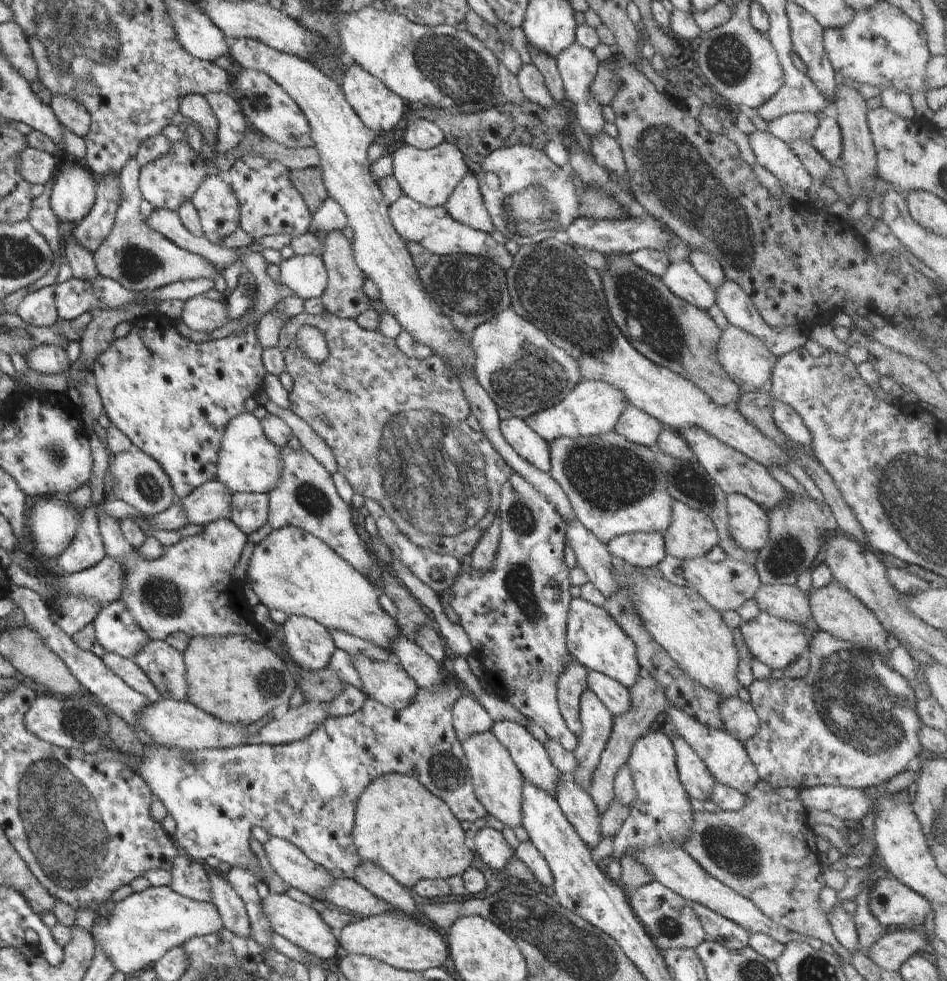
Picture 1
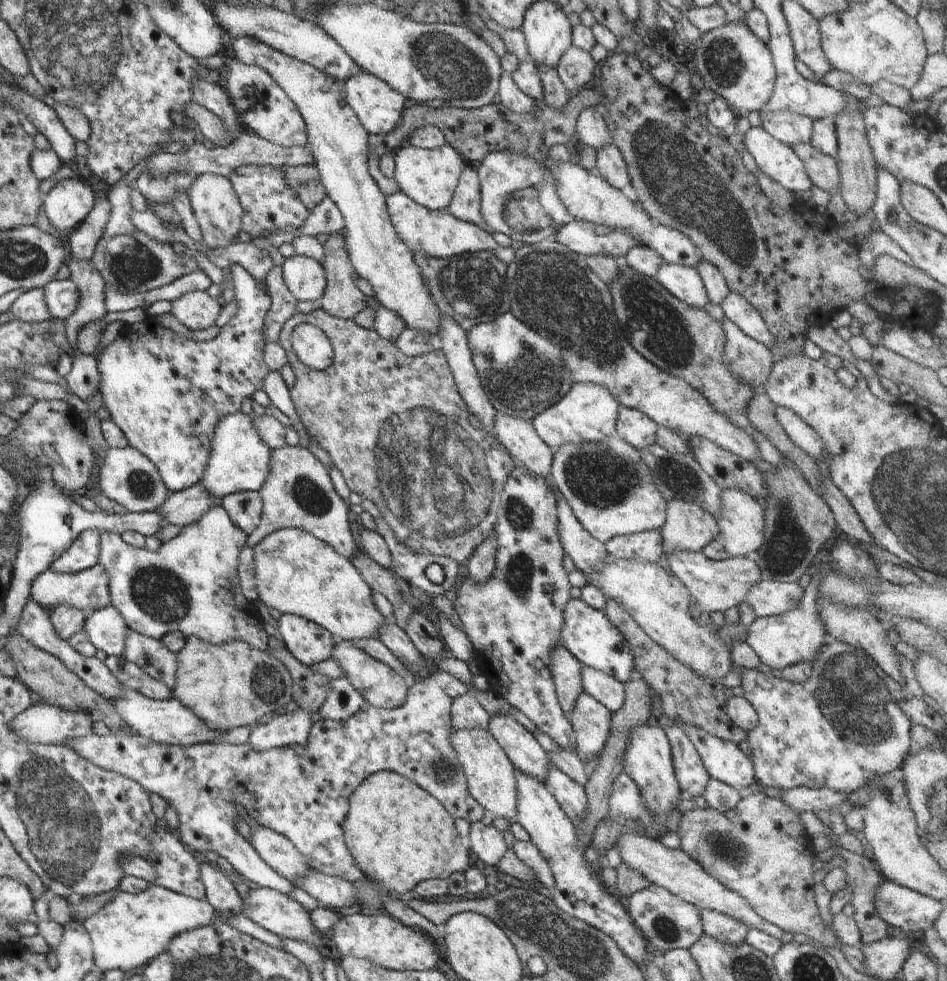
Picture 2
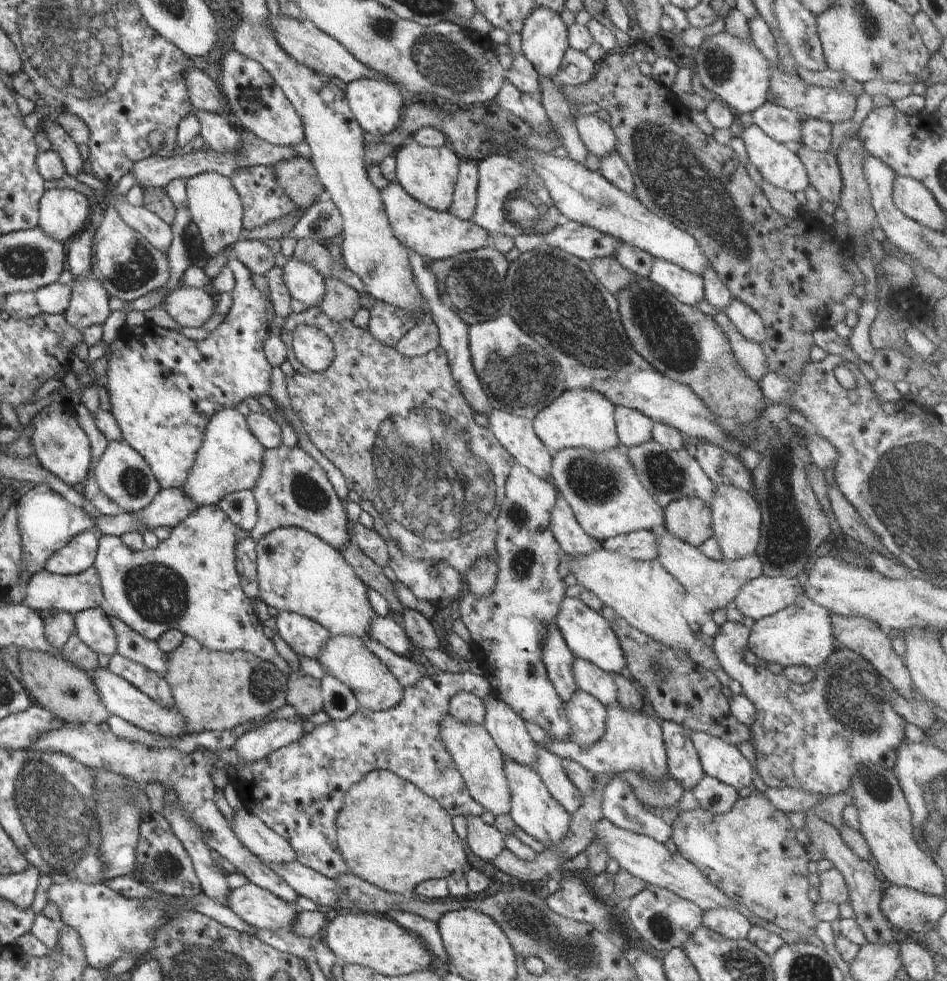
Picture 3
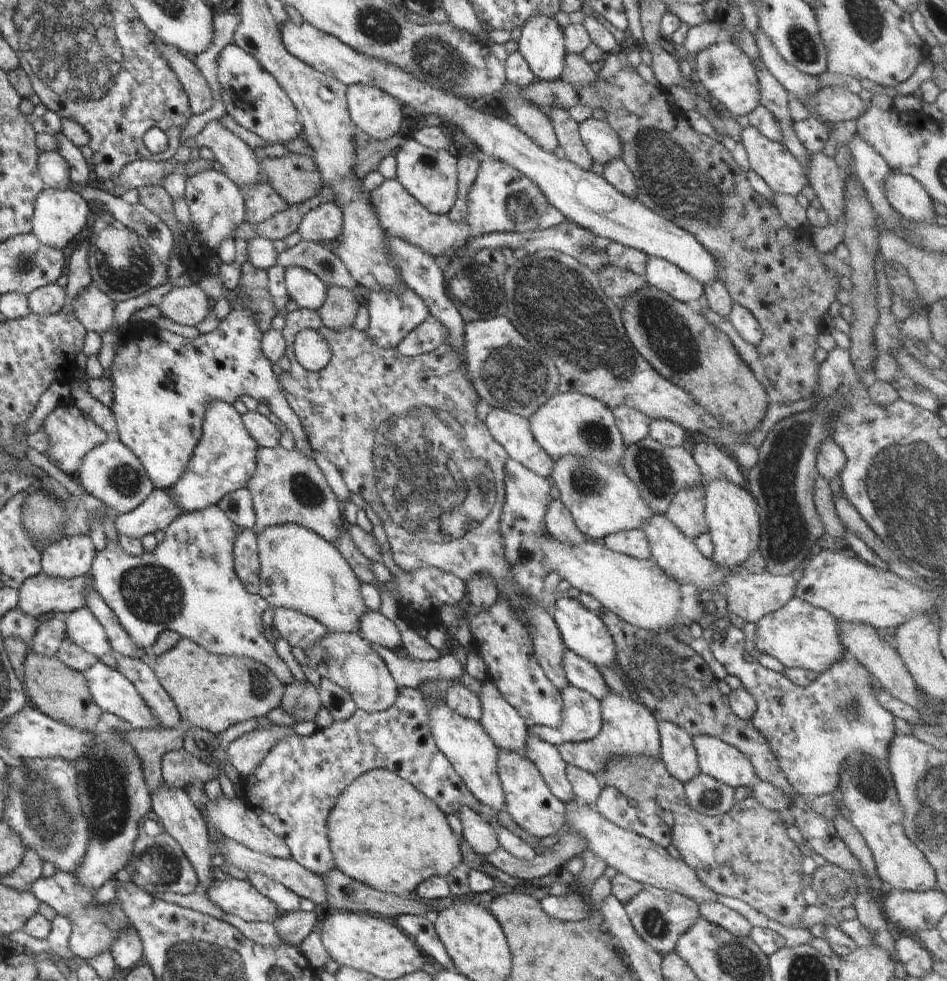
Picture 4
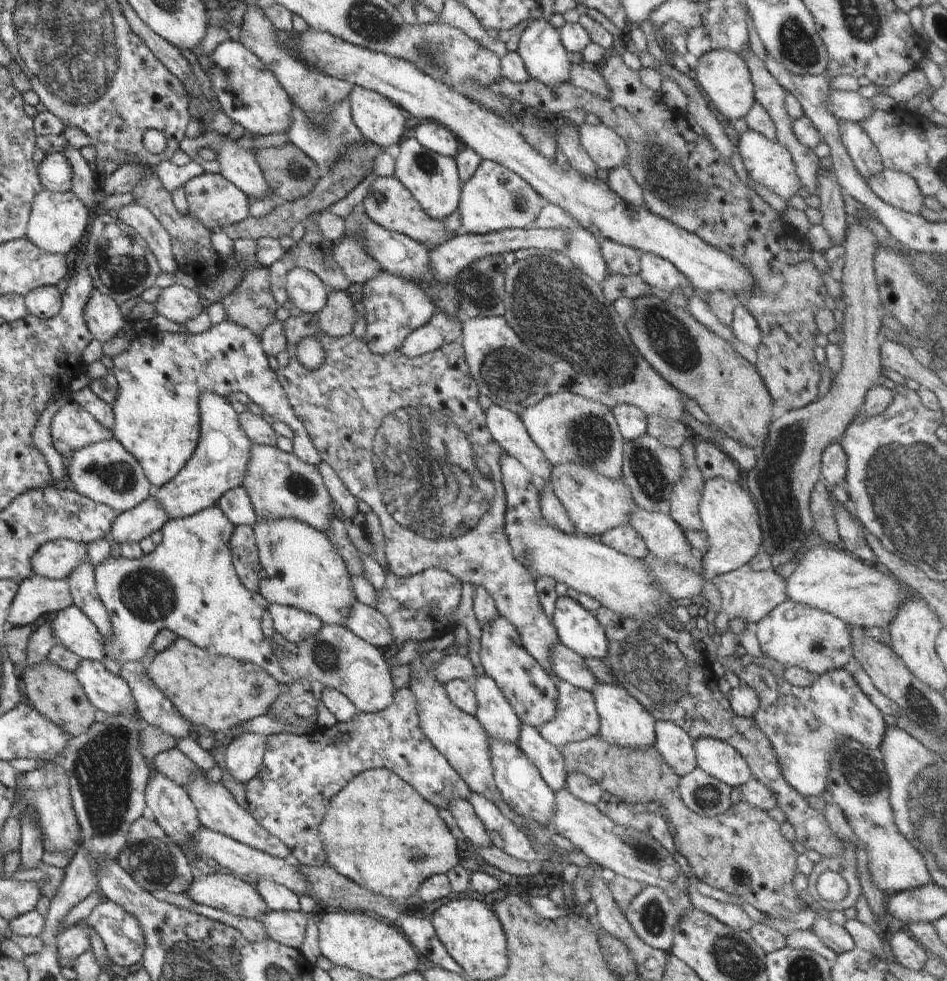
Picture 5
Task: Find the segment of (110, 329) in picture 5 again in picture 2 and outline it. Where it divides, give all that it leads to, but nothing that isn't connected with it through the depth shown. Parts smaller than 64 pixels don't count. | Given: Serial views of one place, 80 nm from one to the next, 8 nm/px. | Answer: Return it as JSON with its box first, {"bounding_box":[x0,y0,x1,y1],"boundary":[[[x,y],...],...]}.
{"bounding_box":[66,260,108,341],"boundary":[[[71,260],[68,264],[71,280],[78,290],[78,304],[72,316],[66,320],[67,338],[74,341],[79,330],[86,324],[104,319],[108,310],[104,304],[106,284],[102,276],[88,260]]]}

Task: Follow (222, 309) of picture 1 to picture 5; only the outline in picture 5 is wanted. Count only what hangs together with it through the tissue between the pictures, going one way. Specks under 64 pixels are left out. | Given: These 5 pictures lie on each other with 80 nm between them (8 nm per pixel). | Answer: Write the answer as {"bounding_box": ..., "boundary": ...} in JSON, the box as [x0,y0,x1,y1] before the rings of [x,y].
{"bounding_box":[153,285,204,325],"boundary":[[[183,285],[161,289],[160,296],[153,305],[158,315],[181,325],[185,325],[189,320],[204,312],[202,298],[198,295],[197,290]]]}

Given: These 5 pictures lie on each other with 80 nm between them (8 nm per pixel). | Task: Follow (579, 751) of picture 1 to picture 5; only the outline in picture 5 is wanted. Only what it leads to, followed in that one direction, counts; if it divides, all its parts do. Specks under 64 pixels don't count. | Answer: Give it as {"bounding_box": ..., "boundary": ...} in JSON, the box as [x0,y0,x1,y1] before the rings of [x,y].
{"bounding_box":[538,680,599,749],"boundary":[[[558,680],[555,717],[538,729],[538,732],[557,749],[599,734],[599,714],[595,698],[590,691],[569,682]]]}

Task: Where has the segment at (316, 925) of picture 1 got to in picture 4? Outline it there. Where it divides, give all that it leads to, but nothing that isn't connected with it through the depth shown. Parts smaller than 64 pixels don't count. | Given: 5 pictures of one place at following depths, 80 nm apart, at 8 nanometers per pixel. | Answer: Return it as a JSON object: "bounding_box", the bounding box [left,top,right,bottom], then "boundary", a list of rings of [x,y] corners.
{"bounding_box":[203,876,282,924],"boundary":[[[229,876],[225,880],[214,880],[210,886],[203,888],[206,898],[214,902],[224,913],[235,915],[245,922],[264,922],[272,924],[282,912],[262,896],[254,886],[244,880]]]}

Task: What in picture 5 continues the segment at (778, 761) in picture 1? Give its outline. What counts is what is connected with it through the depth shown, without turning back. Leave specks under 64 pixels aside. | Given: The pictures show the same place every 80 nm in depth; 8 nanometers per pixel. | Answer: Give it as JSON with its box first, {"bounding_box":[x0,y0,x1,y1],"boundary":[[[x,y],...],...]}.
{"bounding_box":[716,629,889,797],"boundary":[[[730,629],[719,634],[716,639],[716,658],[725,670],[736,674],[742,683],[747,684],[755,690],[759,698],[759,707],[754,712],[753,719],[757,727],[766,735],[770,744],[775,750],[778,759],[778,766],[786,782],[803,797],[820,797],[820,794],[827,790],[828,773],[831,764],[831,755],[839,747],[839,741],[846,737],[855,739],[872,750],[879,750],[883,741],[884,733],[889,727],[884,721],[883,712],[862,692],[856,680],[847,669],[832,669],[826,671],[814,681],[809,687],[797,687],[790,684],[783,676],[776,675],[766,667],[751,663],[742,665],[739,657],[736,657],[736,648],[740,644],[739,637]]]}

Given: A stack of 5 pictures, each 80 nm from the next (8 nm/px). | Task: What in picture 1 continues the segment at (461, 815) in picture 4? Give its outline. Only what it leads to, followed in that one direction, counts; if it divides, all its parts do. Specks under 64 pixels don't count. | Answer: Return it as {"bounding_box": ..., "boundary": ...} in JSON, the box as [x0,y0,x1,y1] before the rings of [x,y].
{"bounding_box":[474,826,515,871],"boundary":[[[487,826],[478,830],[474,845],[480,859],[494,870],[503,871],[508,860],[515,856],[514,850],[507,844],[501,832]]]}

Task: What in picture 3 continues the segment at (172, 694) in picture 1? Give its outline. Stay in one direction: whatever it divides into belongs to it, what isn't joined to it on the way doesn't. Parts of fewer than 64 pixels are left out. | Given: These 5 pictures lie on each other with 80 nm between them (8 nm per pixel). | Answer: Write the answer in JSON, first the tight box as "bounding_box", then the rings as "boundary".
{"bounding_box":[100,604,166,678],"boundary":[[[107,604],[100,606],[100,610],[106,614],[114,636],[116,636],[116,652],[119,656],[124,656],[146,666],[148,670],[160,674],[162,678],[166,676],[166,654],[158,648],[156,642],[150,642],[131,630],[118,616],[115,616]]]}

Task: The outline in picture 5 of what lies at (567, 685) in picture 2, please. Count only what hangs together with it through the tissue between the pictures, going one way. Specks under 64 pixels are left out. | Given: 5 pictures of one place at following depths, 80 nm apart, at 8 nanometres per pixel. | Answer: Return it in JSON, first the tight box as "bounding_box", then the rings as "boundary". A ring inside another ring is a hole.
{"bounding_box":[275,309,560,682],"boundary":[[[290,309],[290,316],[283,322],[285,337],[287,338],[287,350],[289,363],[285,367],[279,367],[275,372],[277,379],[281,382],[285,390],[290,406],[298,420],[302,422],[312,444],[321,454],[321,460],[334,469],[340,480],[348,487],[348,490],[357,500],[364,500],[371,511],[378,516],[383,528],[385,538],[385,560],[386,571],[402,578],[408,578],[429,568],[448,571],[463,583],[470,582],[473,585],[483,586],[495,600],[496,608],[500,615],[510,621],[521,636],[522,646],[536,659],[536,662],[548,673],[554,682],[560,680],[554,669],[551,669],[551,649],[555,643],[559,642],[559,636],[552,621],[546,616],[540,604],[536,589],[535,578],[532,576],[522,563],[513,557],[513,550],[510,546],[508,537],[505,533],[505,488],[502,482],[502,473],[499,465],[503,454],[502,447],[491,437],[488,432],[485,412],[482,411],[478,403],[479,392],[477,384],[474,382],[469,371],[469,366],[465,357],[462,344],[448,343],[442,345],[438,350],[423,354],[419,357],[407,357],[400,351],[393,353],[378,354],[373,353],[368,344],[353,335],[353,332],[340,338],[334,338],[320,328],[317,314],[308,314],[300,309]],[[306,335],[316,337],[321,342],[324,349],[325,361],[316,370],[308,370],[298,362],[295,346],[301,338]]]}

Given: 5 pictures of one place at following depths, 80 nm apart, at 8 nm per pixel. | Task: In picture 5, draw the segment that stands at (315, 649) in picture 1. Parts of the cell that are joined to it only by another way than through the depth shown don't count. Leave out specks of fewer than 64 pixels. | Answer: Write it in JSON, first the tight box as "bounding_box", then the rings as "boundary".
{"bounding_box":[268,603,325,644],"boundary":[[[272,603],[268,610],[272,615],[273,627],[294,644],[315,635],[325,625],[313,614],[291,606]]]}

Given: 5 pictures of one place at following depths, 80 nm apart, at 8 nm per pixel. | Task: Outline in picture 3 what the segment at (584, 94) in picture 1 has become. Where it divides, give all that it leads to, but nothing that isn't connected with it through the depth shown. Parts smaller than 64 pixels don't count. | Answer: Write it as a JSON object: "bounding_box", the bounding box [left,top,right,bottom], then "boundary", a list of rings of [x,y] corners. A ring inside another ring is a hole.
{"bounding_box":[556,50,621,159],"boundary":[[[566,50],[562,60],[562,66],[556,77],[561,86],[579,86],[596,77],[596,66],[585,53],[578,50]],[[595,114],[581,116],[575,122],[578,135],[590,154],[601,159],[621,151],[612,127]]]}

